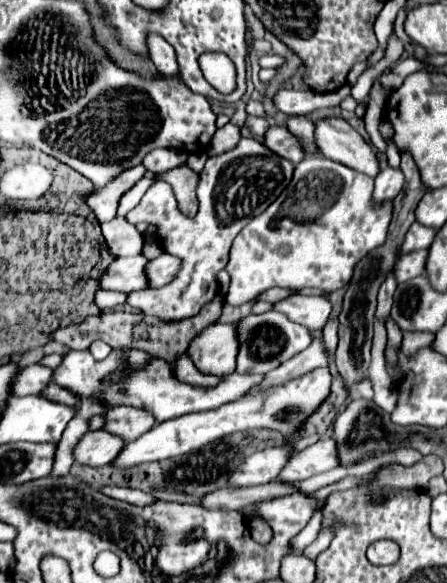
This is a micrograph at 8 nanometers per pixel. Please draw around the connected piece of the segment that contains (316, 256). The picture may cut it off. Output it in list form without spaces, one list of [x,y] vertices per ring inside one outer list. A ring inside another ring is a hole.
[[[322,154],[306,156],[302,162],[298,162],[294,168],[294,178],[282,190],[282,194],[262,214],[252,218],[250,224],[236,236],[226,266],[226,272],[230,274],[226,302],[234,306],[252,302],[262,290],[272,286],[318,288],[324,292],[334,292],[348,286],[356,262],[386,240],[392,202],[372,206],[372,190],[372,178],[348,166],[338,166],[338,162],[326,160]]]

